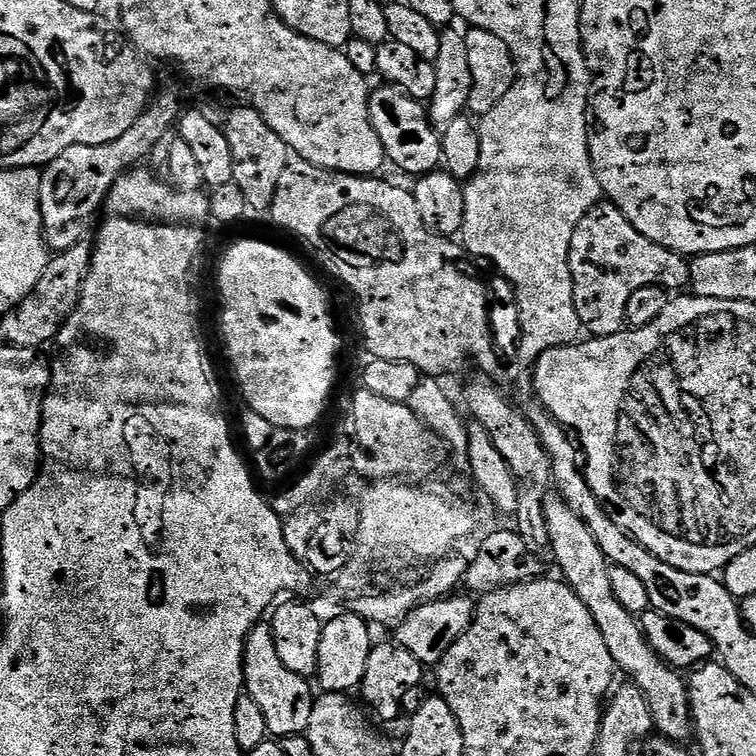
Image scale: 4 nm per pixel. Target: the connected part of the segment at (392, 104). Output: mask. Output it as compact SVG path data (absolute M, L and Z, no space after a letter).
M391 86L373 87L368 97L368 117L378 134L378 138L384 147L384 155L396 168L409 172L412 178L425 176L427 172L435 172L441 167L442 157L440 154L441 133L434 127L427 107L421 101L410 98L401 88Z

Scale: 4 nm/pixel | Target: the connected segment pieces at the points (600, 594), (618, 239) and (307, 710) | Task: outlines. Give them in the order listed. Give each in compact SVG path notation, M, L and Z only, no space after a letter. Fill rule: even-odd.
M559 498L549 499L544 509L546 526L548 527L548 543L550 552L556 555L556 564L560 567L559 575L565 584L570 585L586 602L586 608L598 622L598 630L602 630L602 638L606 638L606 647L616 659L616 667L625 672L627 679L640 688L651 707L653 725L659 735L667 737L676 743L685 743L693 737L692 705L689 702L688 680L677 669L672 668L650 646L640 629L639 619L633 613L627 612L614 598L614 589L610 587L610 565L602 554L598 542L594 542L594 534L570 510L570 506Z
M601 202L588 211L586 218L578 222L578 230L574 230L574 238L570 238L570 258L568 259L570 274L574 282L574 310L578 310L580 327L589 337L613 336L625 331L624 315L626 302L642 286L654 286L669 290L684 290L689 287L689 261L674 250L666 250L666 246L658 246L658 242L650 242L646 234L638 234L630 222L614 205Z
M271 623L255 624L244 647L244 686L246 695L254 698L266 718L266 726L273 737L307 733L314 699L314 688L305 677L294 674L278 658L274 647L274 630ZM312 688L313 692L312 692Z

